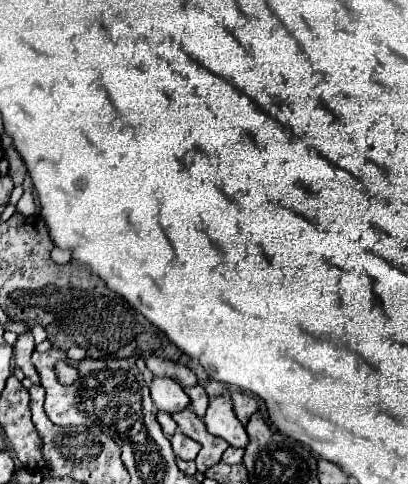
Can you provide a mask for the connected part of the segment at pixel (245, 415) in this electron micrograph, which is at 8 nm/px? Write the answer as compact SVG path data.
M234 393L232 403L234 403L234 413L242 425L246 425L250 421L250 417L258 411L256 399L250 395L244 395L244 393Z

